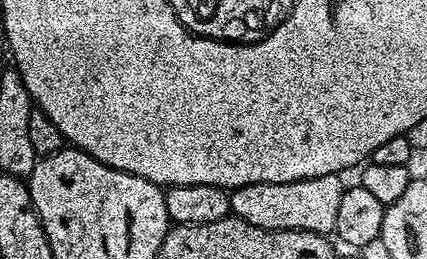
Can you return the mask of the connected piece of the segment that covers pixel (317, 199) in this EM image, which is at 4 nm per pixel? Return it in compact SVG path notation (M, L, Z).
M331 174L282 184L246 184L229 193L230 211L235 217L246 220L246 224L254 224L254 228L301 230L328 236L338 224L338 207L346 189L345 183L340 181L341 175Z

